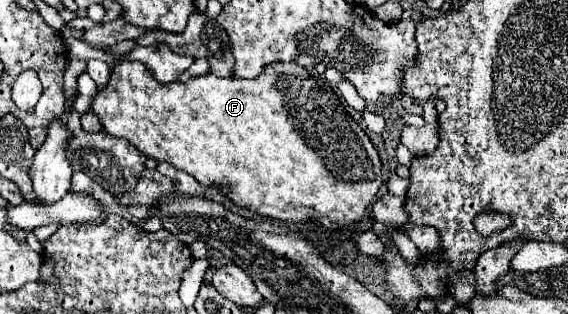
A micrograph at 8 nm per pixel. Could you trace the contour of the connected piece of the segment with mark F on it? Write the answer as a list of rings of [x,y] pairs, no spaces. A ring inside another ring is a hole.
[[[117,60],[115,66],[111,68],[109,74],[109,82],[97,90],[97,94],[91,98],[91,108],[89,108],[101,122],[103,132],[113,134],[113,138],[125,138],[129,140],[129,144],[133,144],[137,150],[141,150],[145,156],[151,156],[155,160],[165,160],[171,162],[173,166],[177,166],[179,170],[185,170],[187,174],[191,174],[201,186],[213,186],[219,184],[223,192],[227,192],[227,196],[243,206],[243,208],[251,208],[255,212],[259,212],[261,216],[271,216],[277,218],[281,222],[305,222],[305,220],[315,220],[325,228],[343,228],[347,224],[353,224],[357,220],[363,218],[367,204],[373,200],[373,196],[377,194],[377,190],[383,184],[381,178],[381,160],[379,154],[375,150],[375,146],[371,144],[371,140],[367,138],[367,134],[359,128],[359,124],[349,116],[349,112],[345,110],[343,100],[339,100],[339,96],[327,86],[325,80],[321,80],[311,68],[303,68],[297,66],[295,62],[273,62],[273,66],[265,66],[265,70],[253,78],[253,80],[241,80],[241,78],[221,78],[221,76],[213,76],[211,72],[203,74],[203,76],[195,76],[189,78],[185,82],[175,80],[169,84],[161,84],[151,76],[151,70],[137,62],[137,60]]]

